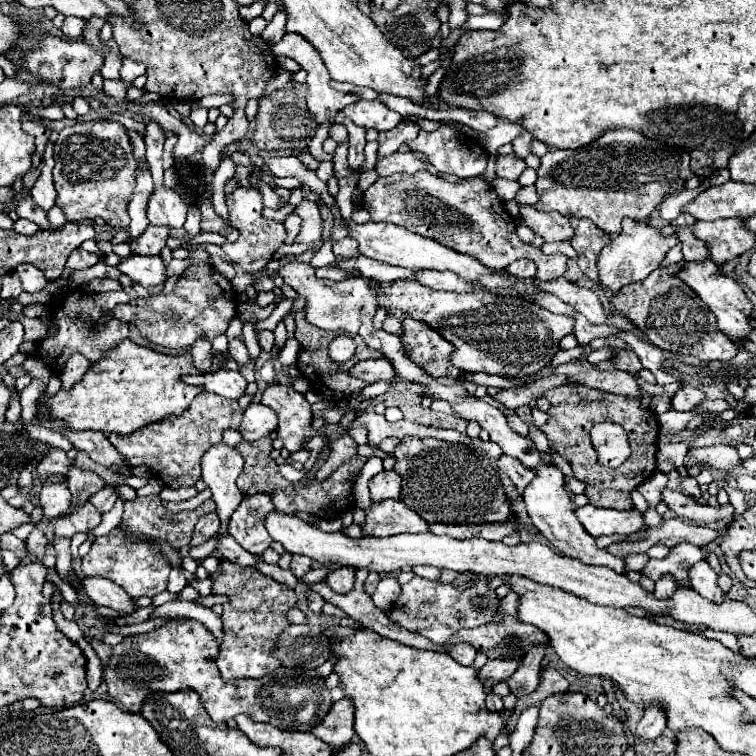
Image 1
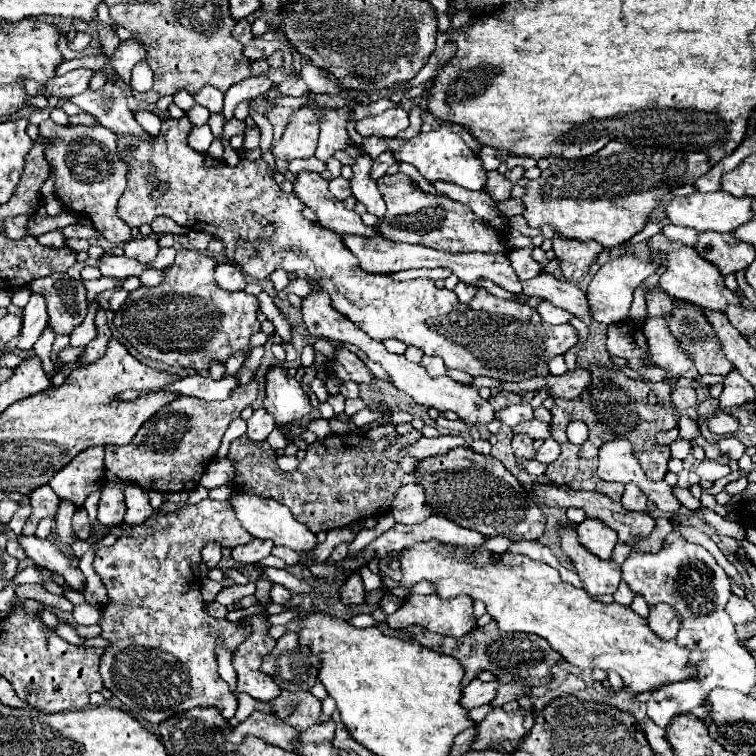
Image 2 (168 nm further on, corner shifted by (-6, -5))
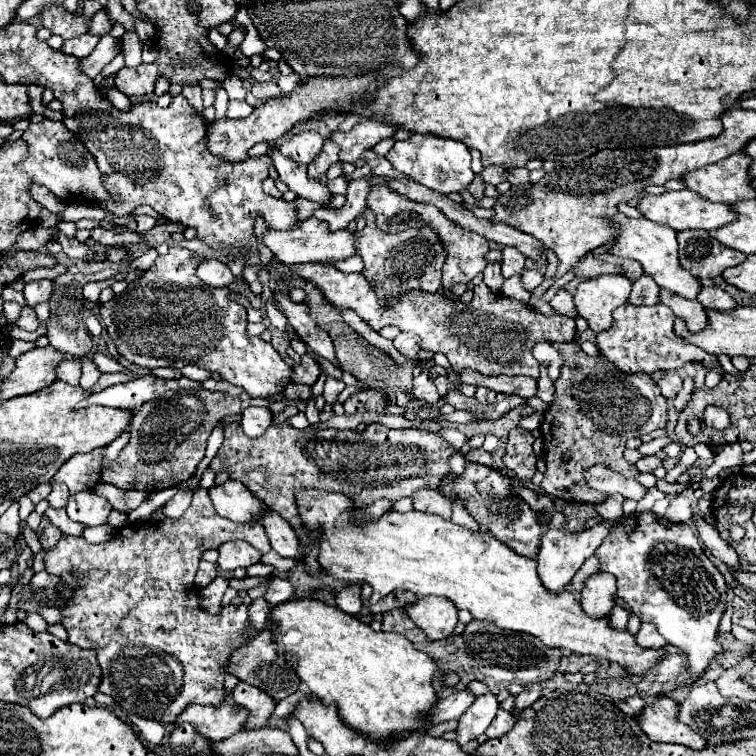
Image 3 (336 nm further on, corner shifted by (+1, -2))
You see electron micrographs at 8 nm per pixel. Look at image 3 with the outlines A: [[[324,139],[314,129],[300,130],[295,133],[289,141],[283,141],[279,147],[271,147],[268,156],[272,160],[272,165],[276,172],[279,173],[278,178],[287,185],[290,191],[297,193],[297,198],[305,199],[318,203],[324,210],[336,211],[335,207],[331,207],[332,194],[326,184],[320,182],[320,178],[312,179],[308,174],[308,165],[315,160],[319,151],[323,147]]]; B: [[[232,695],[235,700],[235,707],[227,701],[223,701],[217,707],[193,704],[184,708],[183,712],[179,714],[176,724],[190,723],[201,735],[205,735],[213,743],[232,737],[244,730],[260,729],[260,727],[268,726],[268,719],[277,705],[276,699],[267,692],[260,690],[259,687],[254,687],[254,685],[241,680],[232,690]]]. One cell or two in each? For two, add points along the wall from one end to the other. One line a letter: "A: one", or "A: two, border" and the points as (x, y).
A: two, border (278, 148), (278, 151), (284, 156), (298, 162), (304, 162), (307, 165)
B: two, border (236, 706), (242, 706), (248, 711), (248, 716), (244, 722), (246, 729)

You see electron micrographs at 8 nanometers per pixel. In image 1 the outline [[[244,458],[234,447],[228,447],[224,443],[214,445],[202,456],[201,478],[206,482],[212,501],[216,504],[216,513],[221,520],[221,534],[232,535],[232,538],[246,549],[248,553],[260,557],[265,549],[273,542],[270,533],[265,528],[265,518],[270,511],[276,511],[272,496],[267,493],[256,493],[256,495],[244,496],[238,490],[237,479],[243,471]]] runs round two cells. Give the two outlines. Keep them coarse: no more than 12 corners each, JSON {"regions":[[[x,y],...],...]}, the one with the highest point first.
{"regions":[[[224,443],[202,456],[201,478],[221,534],[245,497],[236,483],[241,453]],[[267,493],[245,496],[227,534],[260,557],[273,542],[265,518],[276,511]]]}

